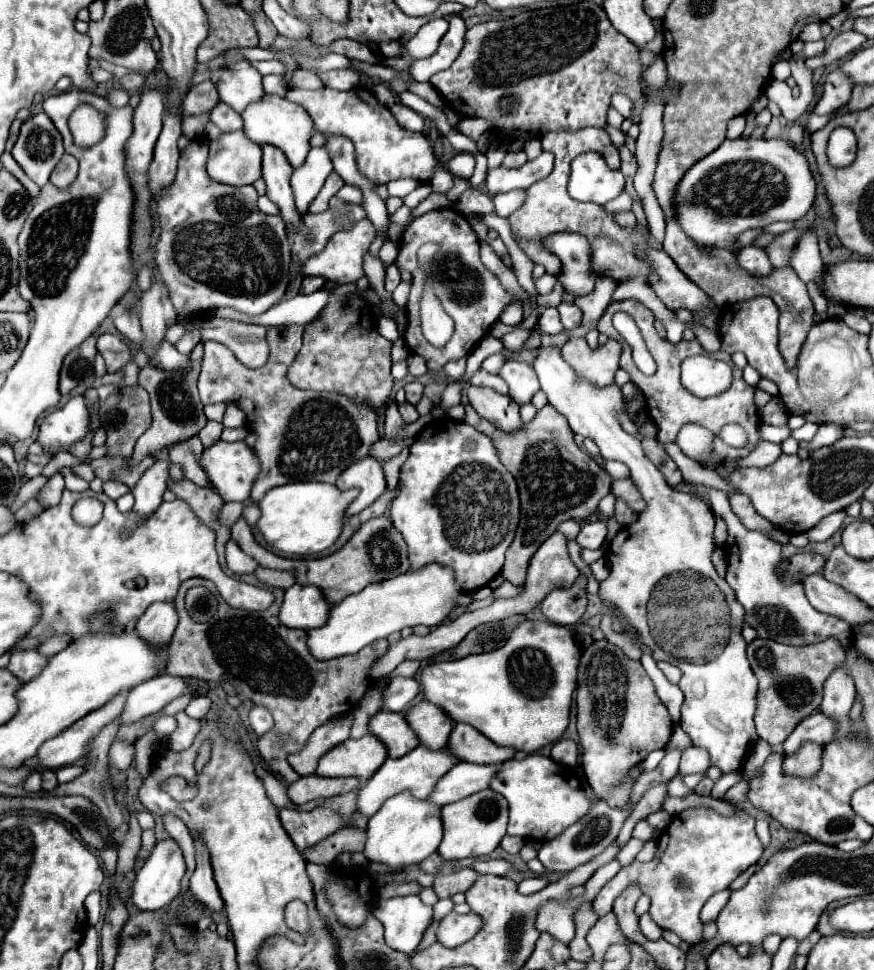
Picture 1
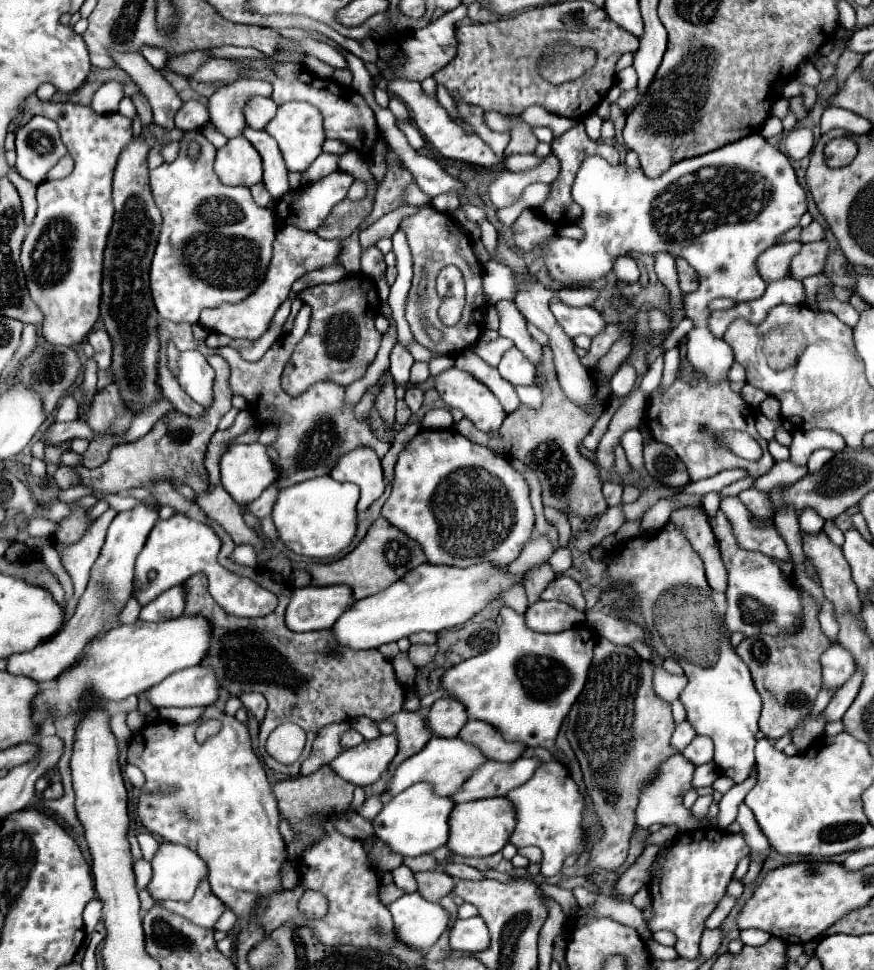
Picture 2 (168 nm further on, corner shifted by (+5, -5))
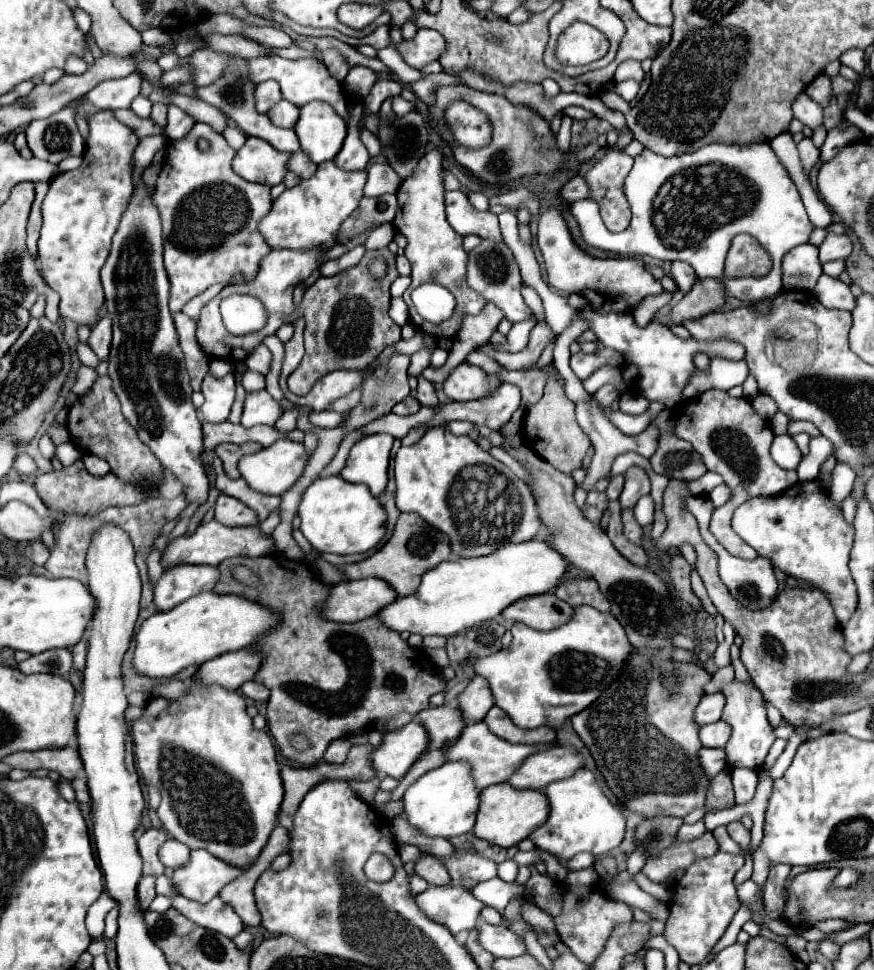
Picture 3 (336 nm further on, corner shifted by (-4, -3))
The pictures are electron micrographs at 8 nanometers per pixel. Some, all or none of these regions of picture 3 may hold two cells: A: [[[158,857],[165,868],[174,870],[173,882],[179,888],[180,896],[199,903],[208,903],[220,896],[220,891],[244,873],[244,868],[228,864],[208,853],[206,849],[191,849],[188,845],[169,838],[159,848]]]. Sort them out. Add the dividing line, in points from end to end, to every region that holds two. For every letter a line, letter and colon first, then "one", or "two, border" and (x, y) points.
A: two, border (192, 849), (189, 852), (187, 863), (173, 869)

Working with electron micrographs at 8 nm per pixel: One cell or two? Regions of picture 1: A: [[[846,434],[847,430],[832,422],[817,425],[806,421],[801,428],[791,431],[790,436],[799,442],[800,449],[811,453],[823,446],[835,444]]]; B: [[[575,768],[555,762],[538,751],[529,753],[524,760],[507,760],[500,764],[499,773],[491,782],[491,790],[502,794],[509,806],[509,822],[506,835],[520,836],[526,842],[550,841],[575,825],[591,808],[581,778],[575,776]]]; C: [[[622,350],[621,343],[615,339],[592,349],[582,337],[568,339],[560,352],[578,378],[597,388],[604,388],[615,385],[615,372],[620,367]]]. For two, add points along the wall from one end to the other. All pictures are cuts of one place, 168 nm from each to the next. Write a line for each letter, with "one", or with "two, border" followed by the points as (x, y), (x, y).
A: two, border (818, 425), (816, 433), (810, 440), (802, 440), (799, 443)
B: one
C: one

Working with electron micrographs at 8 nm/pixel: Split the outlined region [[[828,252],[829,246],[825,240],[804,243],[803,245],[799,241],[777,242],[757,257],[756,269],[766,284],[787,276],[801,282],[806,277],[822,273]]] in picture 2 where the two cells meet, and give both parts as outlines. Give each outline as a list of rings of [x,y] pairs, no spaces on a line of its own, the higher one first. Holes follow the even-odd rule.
[[[825,240],[801,244],[800,252],[790,261],[789,277],[801,282],[806,277],[822,273],[828,252]]]
[[[799,241],[777,242],[757,257],[756,269],[766,284],[789,276],[790,261],[800,248]]]

